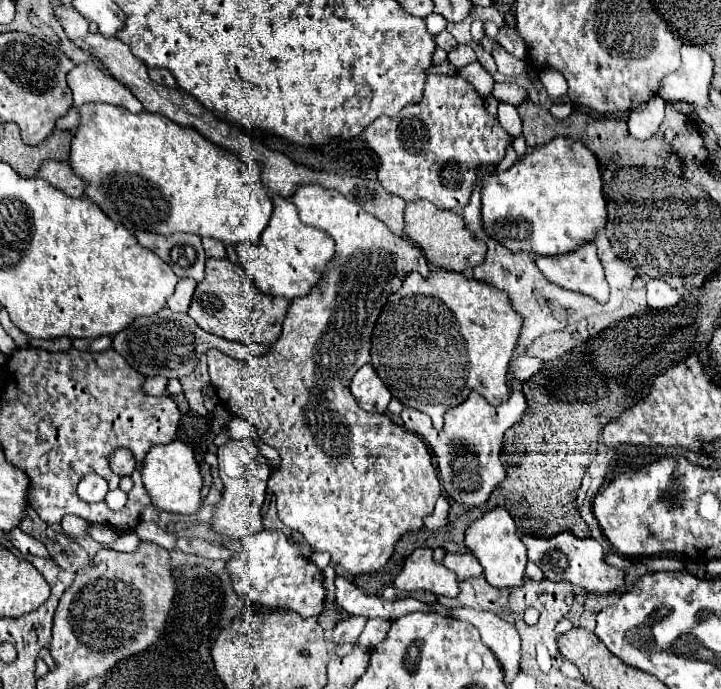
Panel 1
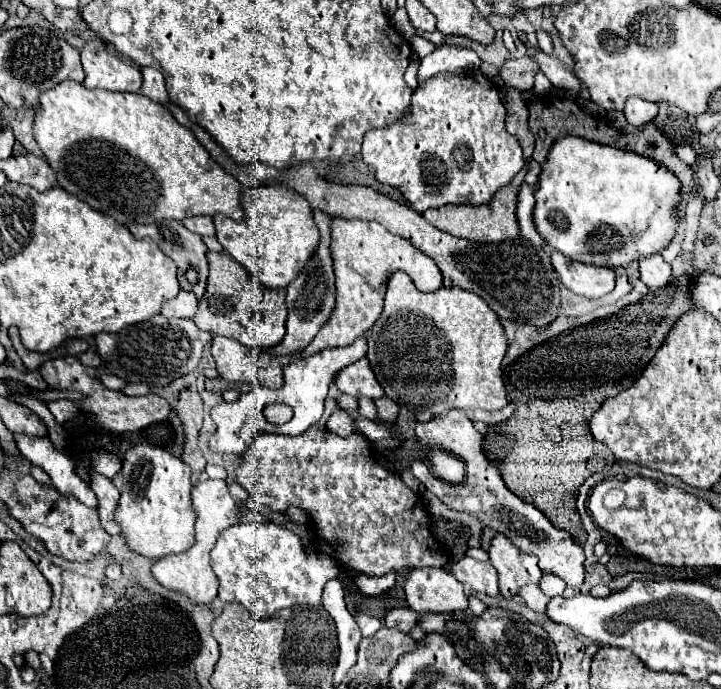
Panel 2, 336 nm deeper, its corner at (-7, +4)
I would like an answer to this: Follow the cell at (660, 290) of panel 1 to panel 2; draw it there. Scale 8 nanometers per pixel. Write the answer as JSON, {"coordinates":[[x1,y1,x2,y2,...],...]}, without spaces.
{"coordinates":[[654,254,650,258,642,258,640,260,640,280,648,288,658,290,658,288,666,286,670,276,672,276,670,274,670,264,660,254]]}

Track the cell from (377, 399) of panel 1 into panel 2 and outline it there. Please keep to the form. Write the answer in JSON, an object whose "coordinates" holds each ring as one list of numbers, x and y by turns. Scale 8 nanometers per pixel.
{"coordinates":[[360,358,358,362,340,370,336,374,334,382,342,394,350,394,350,396,358,396,358,398,366,396,372,400,384,396,384,390,378,384,378,380,376,380,370,364,368,364,368,358]]}

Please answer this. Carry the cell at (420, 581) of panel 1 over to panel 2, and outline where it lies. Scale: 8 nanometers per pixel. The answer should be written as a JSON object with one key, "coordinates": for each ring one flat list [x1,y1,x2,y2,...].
{"coordinates":[[414,568,404,584,406,602,418,614,464,612,468,598,446,568]]}

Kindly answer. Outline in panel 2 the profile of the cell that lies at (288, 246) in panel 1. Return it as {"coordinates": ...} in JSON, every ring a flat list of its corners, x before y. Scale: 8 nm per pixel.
{"coordinates":[[258,186,242,192,242,206,246,218,240,222,230,220,224,214,212,216,216,240,266,288,286,288,318,246,318,228,314,226,310,204,284,186]]}

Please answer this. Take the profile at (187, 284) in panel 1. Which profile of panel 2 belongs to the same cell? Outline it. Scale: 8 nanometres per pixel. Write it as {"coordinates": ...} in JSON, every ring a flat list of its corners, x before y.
{"coordinates":[[180,290,178,296,174,296,172,300,164,302,160,314,166,316,166,318,194,318,196,310,198,310,196,296,190,294,190,292]]}

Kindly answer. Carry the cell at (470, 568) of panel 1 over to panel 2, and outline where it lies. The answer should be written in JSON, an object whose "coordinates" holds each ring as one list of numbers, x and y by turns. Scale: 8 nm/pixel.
{"coordinates":[[462,558,460,562,452,564,452,574,458,582,470,586,478,594,498,596,498,574,490,562]]}

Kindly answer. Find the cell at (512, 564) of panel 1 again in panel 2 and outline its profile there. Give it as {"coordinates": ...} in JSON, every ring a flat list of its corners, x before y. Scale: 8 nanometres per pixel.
{"coordinates":[[498,534,492,540,488,554,490,554,492,566,498,570,500,594,504,598,516,596,520,586,538,582,542,578,542,572,538,568,538,558,522,552,504,534]]}

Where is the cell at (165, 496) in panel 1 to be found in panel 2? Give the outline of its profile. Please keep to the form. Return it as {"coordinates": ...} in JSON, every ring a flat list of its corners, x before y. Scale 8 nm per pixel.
{"coordinates":[[152,444,132,446,122,460,122,490,114,512,126,546,150,560,188,550,194,544,196,514,190,504,190,468,166,448]]}

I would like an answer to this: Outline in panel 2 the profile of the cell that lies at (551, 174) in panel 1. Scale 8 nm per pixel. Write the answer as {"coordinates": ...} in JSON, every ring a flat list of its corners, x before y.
{"coordinates":[[576,136,560,138,552,144,540,174,540,188,534,192,534,222,546,244,564,256,594,266,626,266,644,256,662,252,678,232,682,220,680,180,664,164,620,148,596,144]]}

